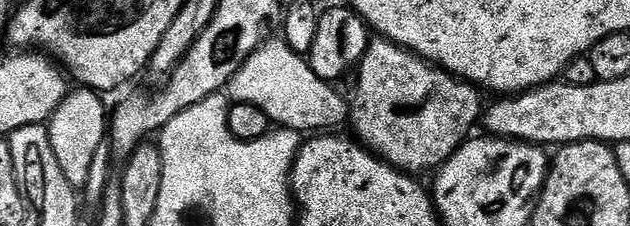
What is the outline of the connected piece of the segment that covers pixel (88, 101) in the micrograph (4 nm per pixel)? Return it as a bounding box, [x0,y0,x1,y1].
[46,88,109,188]

